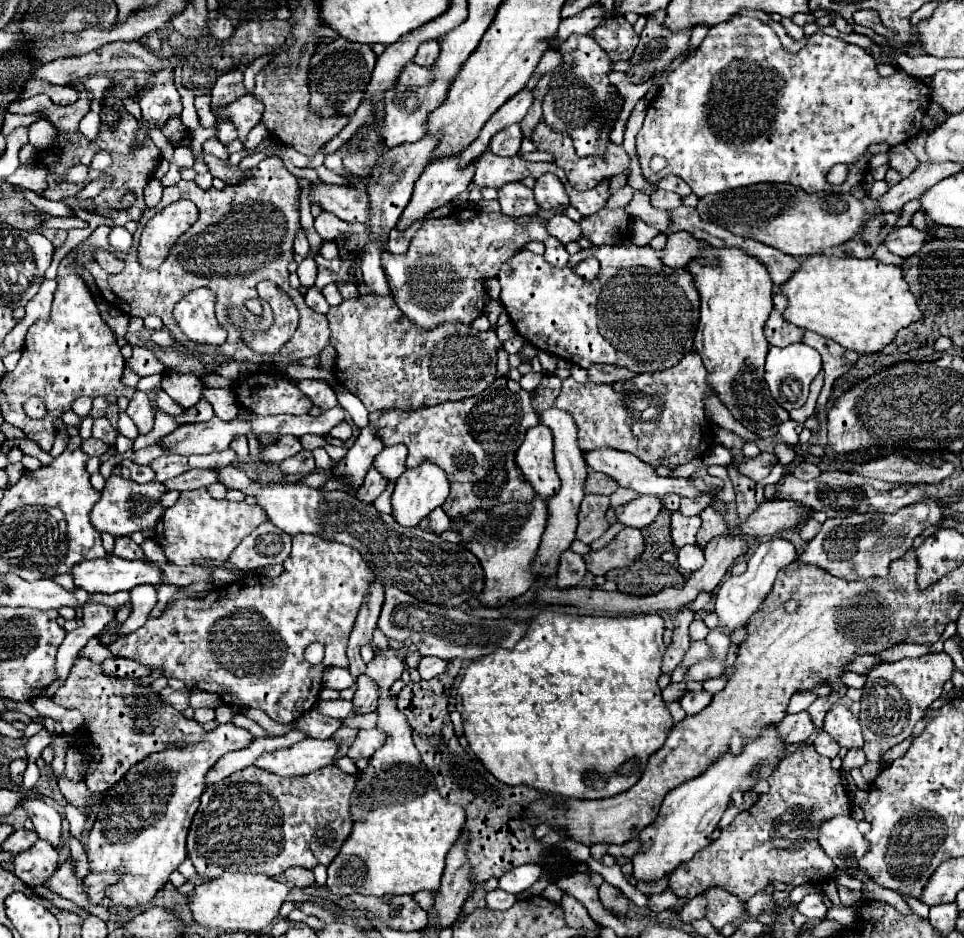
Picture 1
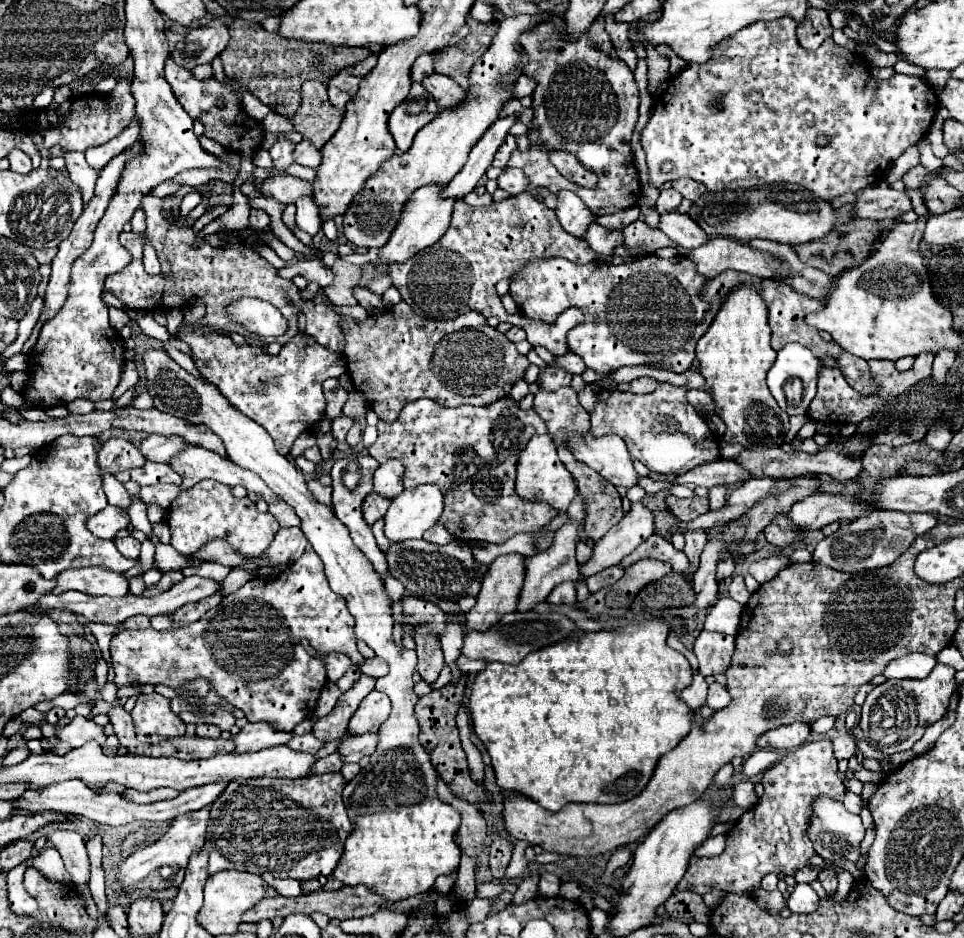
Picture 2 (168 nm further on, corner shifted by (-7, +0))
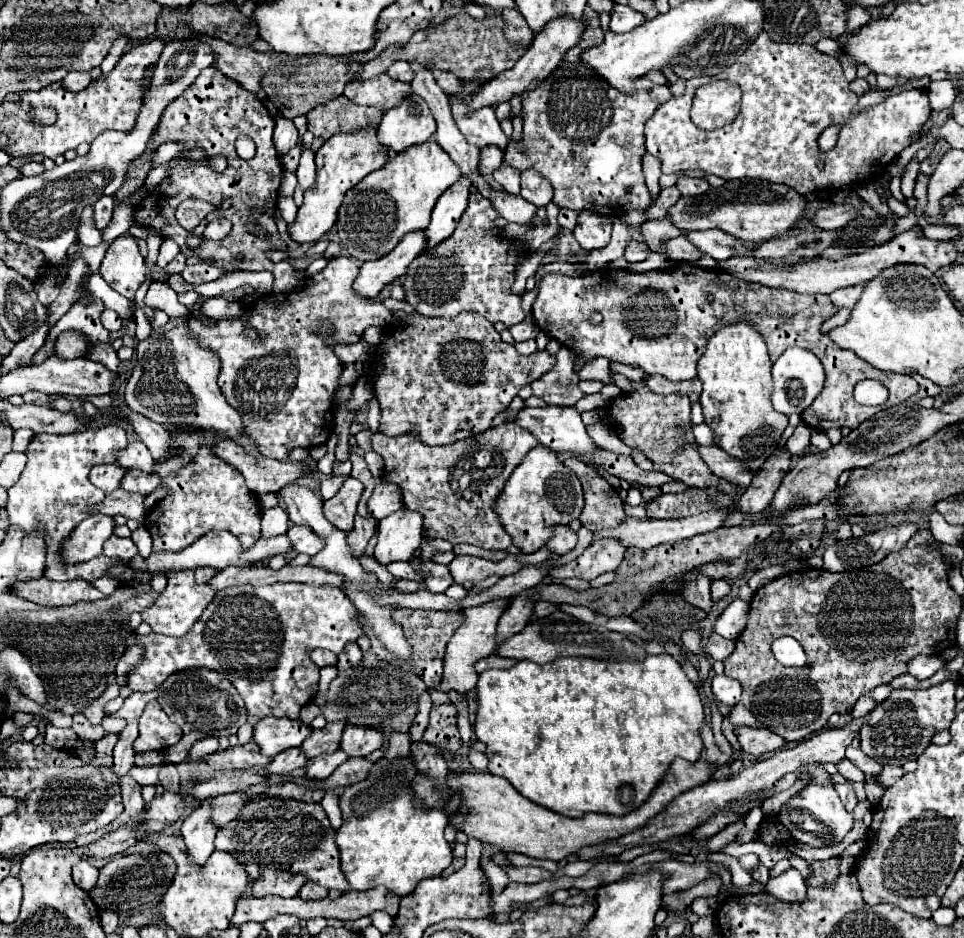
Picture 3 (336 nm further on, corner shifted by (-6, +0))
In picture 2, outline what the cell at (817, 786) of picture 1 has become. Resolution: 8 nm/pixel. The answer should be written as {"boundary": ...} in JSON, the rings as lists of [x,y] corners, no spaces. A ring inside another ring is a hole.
{"boundary":[[[809,742],[785,754],[763,774],[761,784],[765,786],[765,794],[761,796],[759,806],[755,804],[749,808],[733,824],[727,834],[725,852],[711,858],[693,856],[683,880],[677,884],[677,890],[691,890],[701,896],[713,888],[733,894],[753,894],[759,890],[765,874],[775,872],[795,876],[797,870],[809,866],[809,858],[815,856],[815,848],[807,836],[813,800],[819,796],[831,796],[841,802],[845,796],[831,742]]]}

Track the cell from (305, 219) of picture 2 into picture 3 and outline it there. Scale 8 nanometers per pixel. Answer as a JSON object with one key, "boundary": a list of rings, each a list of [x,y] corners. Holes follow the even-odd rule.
{"boundary":[[[304,148],[304,154],[300,157],[300,166],[296,170],[296,176],[298,176],[298,182],[302,184],[304,190],[308,190],[315,182],[316,178],[316,166],[314,162],[314,153]]]}

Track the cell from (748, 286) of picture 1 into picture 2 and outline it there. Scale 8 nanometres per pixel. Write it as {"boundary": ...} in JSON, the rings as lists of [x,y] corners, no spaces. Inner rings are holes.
{"boundary":[[[753,282],[739,284],[725,296],[709,330],[697,342],[699,372],[715,400],[717,414],[727,424],[723,434],[727,444],[739,442],[745,448],[779,448],[789,430],[789,414],[775,404],[775,398],[765,384],[765,376],[777,356],[769,342],[771,330],[767,314],[769,308],[759,294],[759,286]]]}

